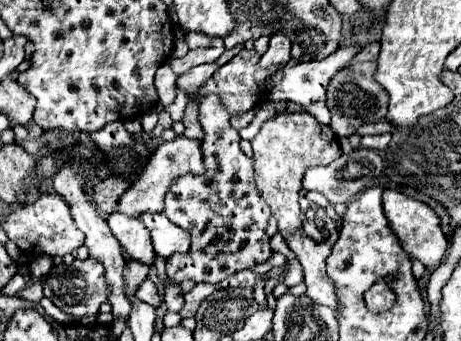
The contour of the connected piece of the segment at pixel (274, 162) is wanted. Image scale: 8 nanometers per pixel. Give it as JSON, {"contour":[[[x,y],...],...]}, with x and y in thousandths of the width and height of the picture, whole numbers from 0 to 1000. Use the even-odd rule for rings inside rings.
{"contour":[[[610,334],[592,352],[570,361],[562,393],[544,411],[549,428],[549,475],[553,475],[553,545],[562,545],[562,569],[584,598],[588,628],[601,639],[605,686],[618,698],[627,727],[640,739],[644,762],[657,780],[657,809],[666,833],[666,868],[683,886],[705,891],[731,915],[731,862],[718,815],[705,804],[705,762],[735,695],[729,654],[716,636],[703,642],[703,663],[716,680],[711,710],[683,710],[670,698],[653,669],[653,628],[649,628],[649,563],[653,528],[666,493],[675,487],[705,487],[718,481],[727,463],[740,457],[735,416],[714,370],[692,364],[675,334]],[[636,387],[636,393],[618,393]]]}

